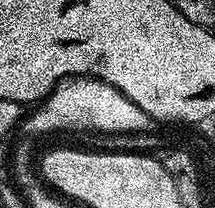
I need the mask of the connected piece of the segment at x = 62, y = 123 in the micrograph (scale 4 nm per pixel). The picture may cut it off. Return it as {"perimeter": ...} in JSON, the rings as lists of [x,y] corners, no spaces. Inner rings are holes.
{"perimeter":[[[70,75],[60,80],[56,88],[41,99],[32,116],[27,116],[27,134],[32,137],[38,135],[52,135],[55,131],[97,131],[100,135],[144,135],[151,132],[154,121],[146,109],[138,109],[126,93],[114,89],[101,79],[93,75]],[[37,110],[37,111],[36,111]]]}

